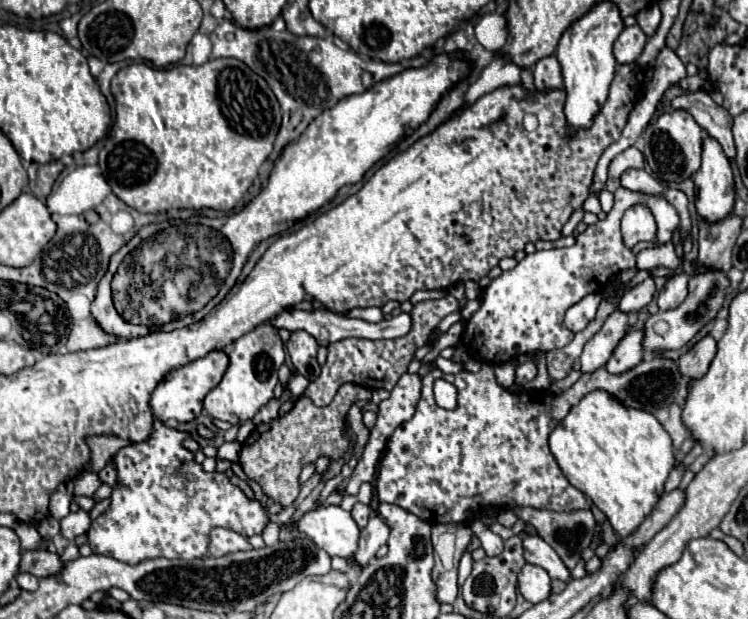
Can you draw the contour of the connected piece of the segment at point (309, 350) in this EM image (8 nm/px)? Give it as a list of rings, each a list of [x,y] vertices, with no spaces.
[[[304,330],[294,332],[290,336],[290,340],[286,342],[286,350],[288,350],[292,366],[296,368],[298,374],[308,378],[310,382],[320,376],[320,364],[316,360],[318,342],[308,332],[304,332]]]

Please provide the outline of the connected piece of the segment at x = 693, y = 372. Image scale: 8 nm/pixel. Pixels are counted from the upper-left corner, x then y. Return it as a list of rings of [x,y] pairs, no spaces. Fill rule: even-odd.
[[[708,334],[700,342],[696,342],[686,354],[680,356],[678,360],[680,372],[690,378],[700,378],[710,366],[714,356],[716,356],[716,340],[712,334]]]

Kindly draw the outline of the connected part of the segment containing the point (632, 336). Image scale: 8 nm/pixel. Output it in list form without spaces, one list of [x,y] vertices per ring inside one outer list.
[[[628,330],[628,334],[616,346],[612,358],[606,364],[606,370],[610,374],[622,374],[642,360],[642,336],[644,334],[640,330]]]

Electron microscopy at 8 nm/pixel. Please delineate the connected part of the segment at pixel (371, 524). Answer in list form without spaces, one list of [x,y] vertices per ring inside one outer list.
[[[372,510],[370,512],[370,520],[366,524],[366,528],[360,530],[360,540],[358,540],[358,550],[354,554],[356,558],[356,564],[358,566],[366,566],[376,550],[388,542],[388,536],[390,536],[390,526],[386,524],[386,520],[382,520],[382,516]]]

